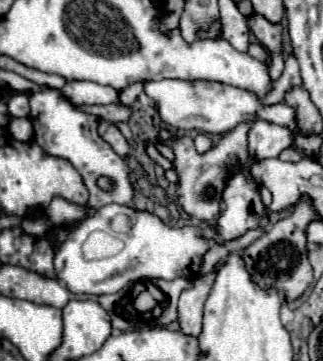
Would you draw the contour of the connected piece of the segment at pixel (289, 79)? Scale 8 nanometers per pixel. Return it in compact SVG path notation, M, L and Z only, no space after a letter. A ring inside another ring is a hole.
M291 54L287 60L285 60L285 72L281 74L281 78L277 82L273 82L273 88L269 94L265 94L263 102L265 104L275 104L275 102L281 102L283 100L283 94L287 90L291 90L293 86L301 86L301 74L299 74L299 64L297 64L297 58Z

